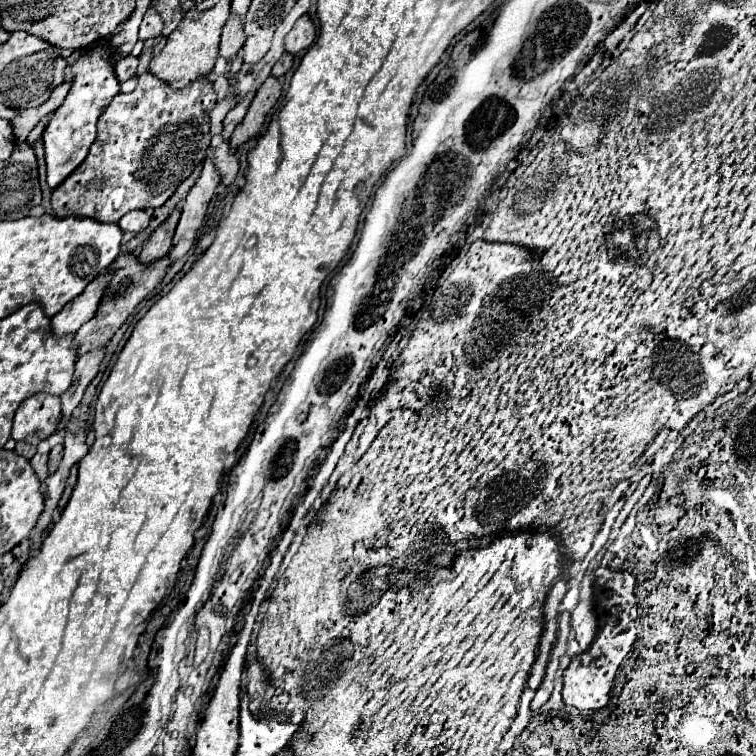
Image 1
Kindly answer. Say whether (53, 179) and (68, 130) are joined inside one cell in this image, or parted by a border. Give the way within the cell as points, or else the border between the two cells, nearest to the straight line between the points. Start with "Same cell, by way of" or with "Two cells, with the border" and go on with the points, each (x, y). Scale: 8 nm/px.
Same cell, by way of (53, 170)

